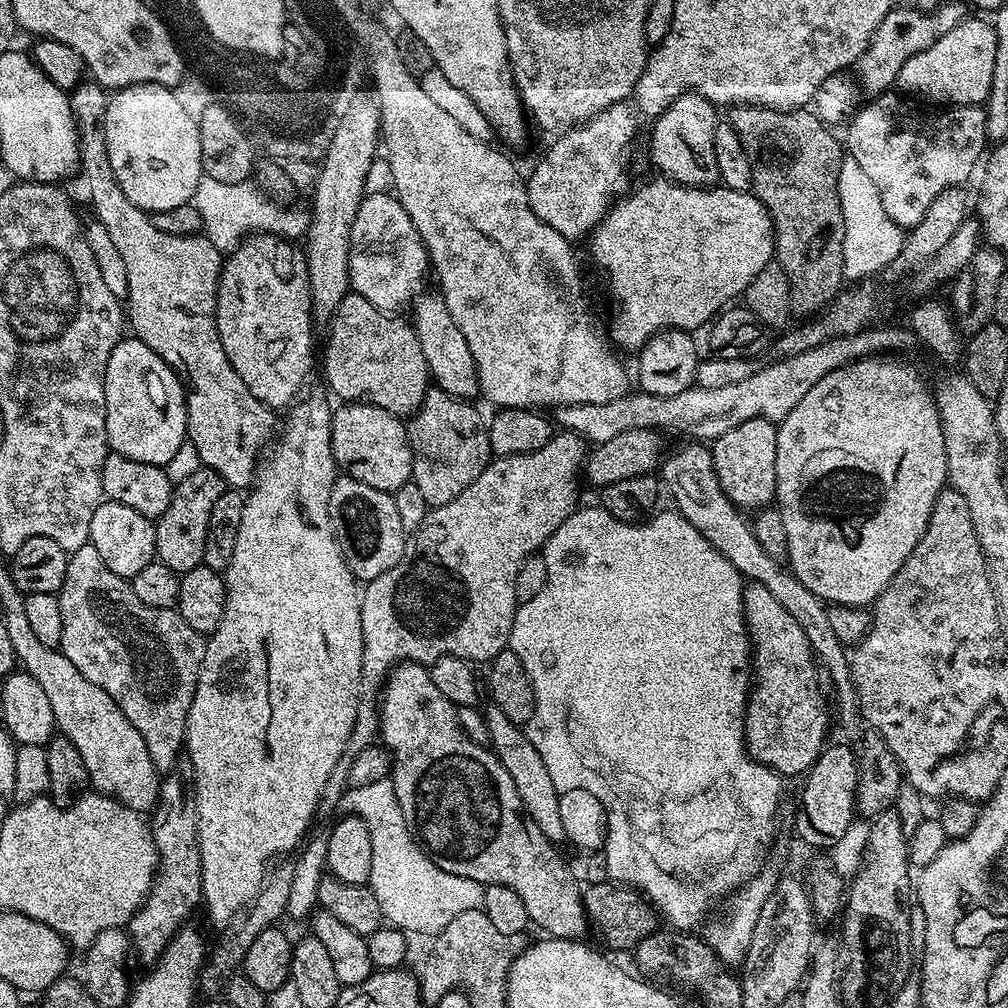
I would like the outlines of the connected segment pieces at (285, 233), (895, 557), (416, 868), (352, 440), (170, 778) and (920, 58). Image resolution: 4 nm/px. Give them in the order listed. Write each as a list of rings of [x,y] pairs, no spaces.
[[[201,175],[200,181],[198,182],[198,186],[196,187],[196,195],[194,197],[194,203],[196,205],[196,209],[198,210],[198,214],[202,214],[202,222],[204,223],[204,227],[202,229],[203,235],[207,236],[210,242],[214,242],[214,246],[220,253],[222,254],[230,254],[236,249],[236,247],[242,243],[242,241],[253,235],[253,234],[271,234],[273,236],[279,236],[281,238],[296,238],[292,236],[300,236],[303,237],[305,235],[306,229],[308,227],[309,217],[307,215],[304,216],[299,212],[296,208],[288,208],[292,206],[285,206],[283,203],[277,202],[272,199],[270,196],[265,196],[263,192],[260,191],[259,187],[255,183],[245,182],[242,184],[231,184],[230,182],[218,182],[214,178],[210,178],[206,175]]]
[[[896,354],[867,356],[826,374],[776,430],[774,504],[786,526],[786,564],[798,582],[828,606],[875,605],[918,546],[934,502],[948,484],[946,438],[933,389],[910,361],[900,359]]]
[[[391,779],[371,782],[368,786],[349,787],[342,797],[342,808],[345,813],[362,818],[370,830],[370,842],[374,850],[371,889],[378,898],[378,906],[382,906],[385,921],[391,927],[399,928],[405,934],[417,932],[420,936],[435,938],[442,930],[446,930],[446,926],[450,926],[450,922],[454,922],[454,918],[458,918],[458,914],[466,914],[466,910],[474,910],[483,905],[485,885],[442,870],[412,835],[406,826],[402,806],[398,806]]]
[[[348,402],[340,407],[344,408],[337,407],[332,413],[332,453],[337,469],[345,476],[358,478],[358,482],[366,482],[366,486],[374,486],[374,490],[395,494],[412,478],[412,447],[408,441],[407,423],[373,404]]]
[[[176,774],[165,775],[160,781],[158,807],[150,820],[158,861],[156,879],[152,882],[152,889],[148,891],[143,906],[128,919],[126,925],[126,935],[135,955],[137,952],[148,966],[156,963],[172,935],[185,927],[187,920],[184,919],[202,904],[200,851],[196,841],[196,822],[189,808],[189,801],[188,804],[184,801],[183,782]]]
[[[966,18],[961,24],[954,26],[950,34],[938,38],[938,42],[930,46],[930,50],[914,54],[914,58],[910,58],[906,66],[902,66],[896,84],[901,93],[936,106],[983,105],[994,82],[994,60],[997,54],[995,27],[989,21],[987,24],[984,20]]]

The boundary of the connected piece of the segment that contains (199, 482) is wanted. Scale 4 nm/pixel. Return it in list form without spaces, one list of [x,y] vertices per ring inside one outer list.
[[[201,467],[190,474],[190,478],[175,481],[170,498],[170,506],[166,506],[166,514],[156,521],[156,560],[170,566],[170,570],[183,574],[201,567],[206,550],[206,526],[210,526],[210,509],[218,498],[226,491],[224,479],[214,470]]]

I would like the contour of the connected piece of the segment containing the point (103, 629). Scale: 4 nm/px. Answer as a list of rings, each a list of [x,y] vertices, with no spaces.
[[[90,542],[70,553],[66,578],[58,595],[62,610],[60,651],[82,670],[82,674],[86,674],[86,678],[90,678],[90,682],[102,686],[102,690],[118,702],[122,714],[126,714],[126,718],[134,722],[134,730],[142,734],[157,772],[171,773],[175,769],[172,767],[176,764],[176,751],[179,748],[181,751],[185,743],[188,711],[190,702],[194,702],[205,637],[195,632],[175,608],[155,608],[146,606],[146,602],[138,602],[138,594],[134,594],[131,583],[110,571]]]

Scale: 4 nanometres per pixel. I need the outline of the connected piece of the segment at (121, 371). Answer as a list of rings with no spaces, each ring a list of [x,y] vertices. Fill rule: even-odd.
[[[122,338],[114,346],[110,354],[110,362],[106,362],[104,375],[104,393],[106,394],[106,434],[111,451],[122,454],[126,458],[134,458],[134,462],[159,464],[166,466],[174,454],[178,454],[178,446],[188,439],[188,411],[184,401],[184,385],[176,377],[176,371],[167,364],[146,342],[135,338]]]

